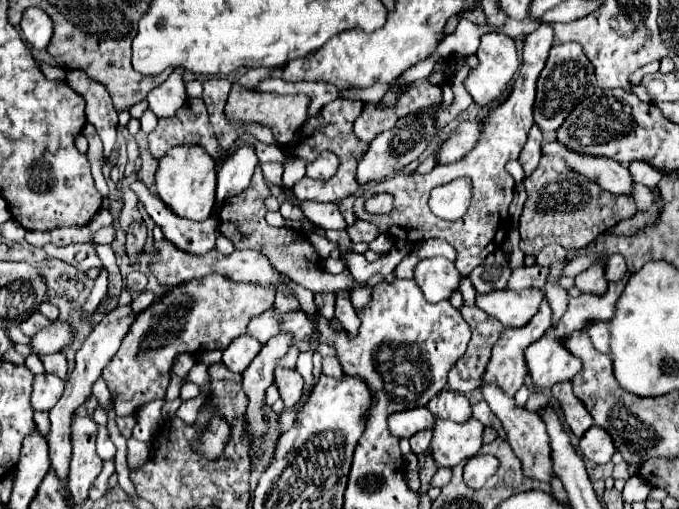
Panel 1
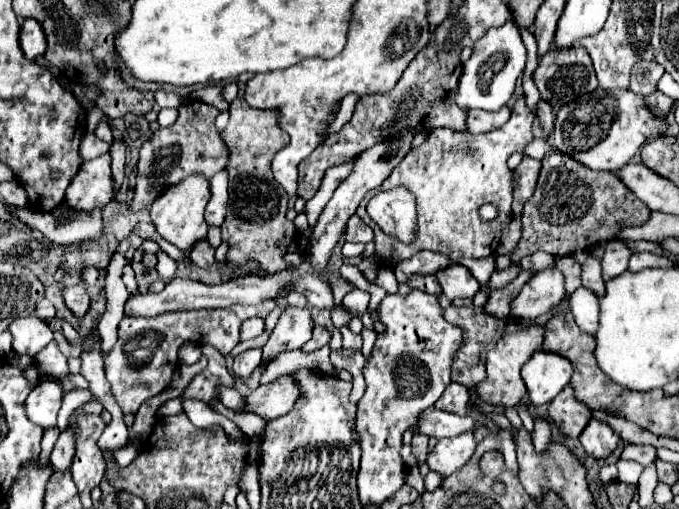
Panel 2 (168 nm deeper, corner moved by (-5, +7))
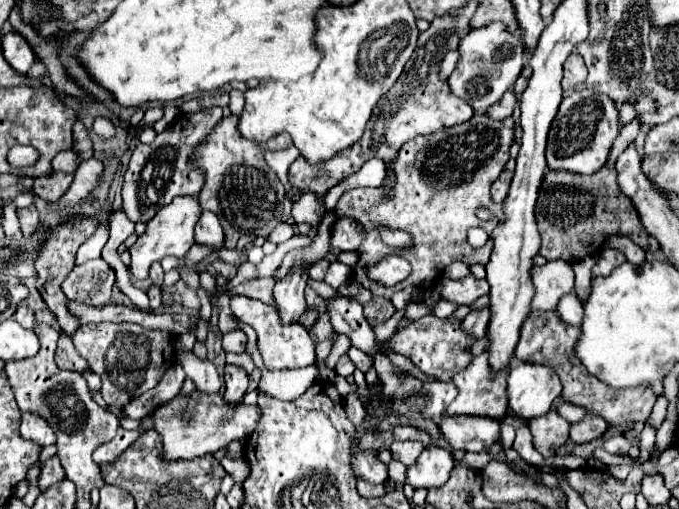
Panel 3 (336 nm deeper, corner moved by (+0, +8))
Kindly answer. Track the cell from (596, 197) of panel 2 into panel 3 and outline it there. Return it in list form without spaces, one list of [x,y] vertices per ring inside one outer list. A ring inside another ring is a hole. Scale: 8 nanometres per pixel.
[[[603,167],[593,175],[547,169],[539,187],[535,215],[541,233],[539,253],[549,261],[563,259],[569,263],[577,263],[577,259],[597,255],[611,235],[625,235],[645,251],[659,249],[659,243],[653,241],[641,225],[633,201],[619,189],[615,169]]]

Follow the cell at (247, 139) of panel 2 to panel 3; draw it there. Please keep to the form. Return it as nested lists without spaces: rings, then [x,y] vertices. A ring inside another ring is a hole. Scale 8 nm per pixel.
[[[229,115],[221,119],[203,143],[197,147],[195,163],[205,169],[205,187],[199,193],[201,209],[209,209],[219,215],[225,245],[235,247],[245,235],[269,235],[283,217],[285,189],[279,177],[267,167],[263,151],[265,149],[287,149],[291,145],[289,137],[273,137],[265,143],[255,143],[239,133],[239,115]]]

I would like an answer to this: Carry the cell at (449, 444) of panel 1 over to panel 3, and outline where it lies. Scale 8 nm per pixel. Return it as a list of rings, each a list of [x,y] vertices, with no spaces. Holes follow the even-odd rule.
[[[429,445],[417,457],[417,463],[407,469],[407,483],[417,487],[441,487],[455,467],[455,457],[449,449]]]

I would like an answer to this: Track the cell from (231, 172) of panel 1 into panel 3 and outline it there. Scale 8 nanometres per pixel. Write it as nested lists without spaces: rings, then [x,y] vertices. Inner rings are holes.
[[[203,211],[195,225],[195,241],[211,247],[221,247],[223,245],[221,239],[223,239],[223,231],[217,215],[213,215],[211,211]]]

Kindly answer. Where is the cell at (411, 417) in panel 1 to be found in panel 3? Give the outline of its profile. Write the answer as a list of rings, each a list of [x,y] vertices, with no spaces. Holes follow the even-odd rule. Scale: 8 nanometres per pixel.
[[[443,417],[439,431],[453,449],[483,451],[499,439],[499,423],[489,417]]]

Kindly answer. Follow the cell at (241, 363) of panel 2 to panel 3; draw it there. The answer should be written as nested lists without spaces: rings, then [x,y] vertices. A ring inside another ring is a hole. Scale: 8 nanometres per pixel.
[[[227,363],[225,365],[225,401],[229,401],[231,405],[239,403],[247,391],[247,383],[249,383],[249,375],[243,367],[237,367],[237,365],[231,365]]]

